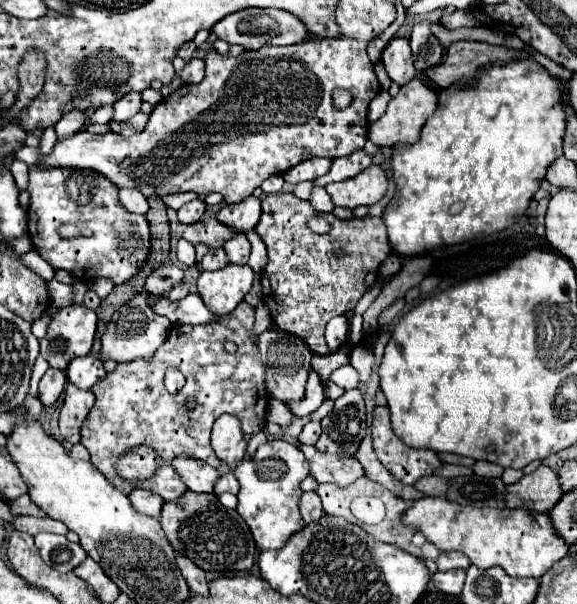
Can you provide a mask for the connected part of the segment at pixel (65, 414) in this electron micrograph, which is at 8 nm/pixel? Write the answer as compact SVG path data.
M66 385L66 397L60 411L60 433L68 443L80 443L80 427L94 405L94 393Z

